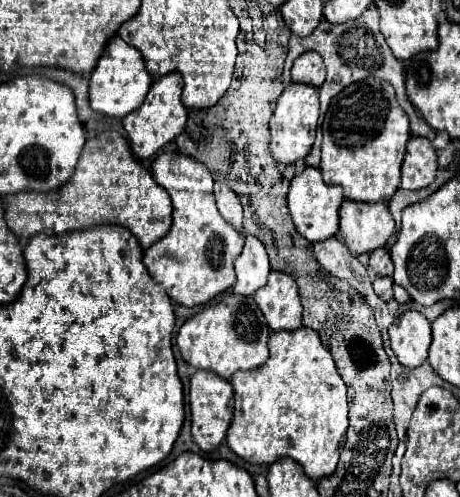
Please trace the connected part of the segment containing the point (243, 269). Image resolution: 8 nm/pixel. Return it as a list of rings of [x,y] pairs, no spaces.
[[[246,235],[244,251],[236,259],[234,293],[246,295],[246,297],[254,295],[256,289],[266,285],[268,273],[270,273],[270,263],[268,263],[264,245],[254,235]]]

